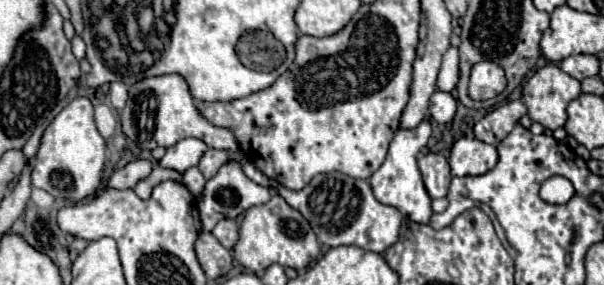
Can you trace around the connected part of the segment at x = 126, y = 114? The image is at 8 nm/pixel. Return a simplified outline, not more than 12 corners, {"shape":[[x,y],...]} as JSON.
{"shape":[[180,74],[130,86],[122,132],[138,148],[200,138],[240,152],[210,124]]}

